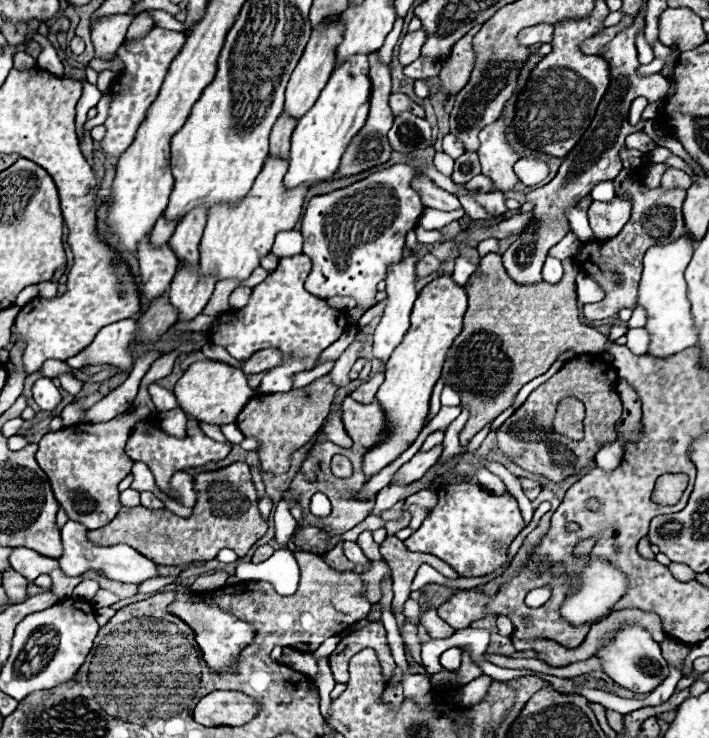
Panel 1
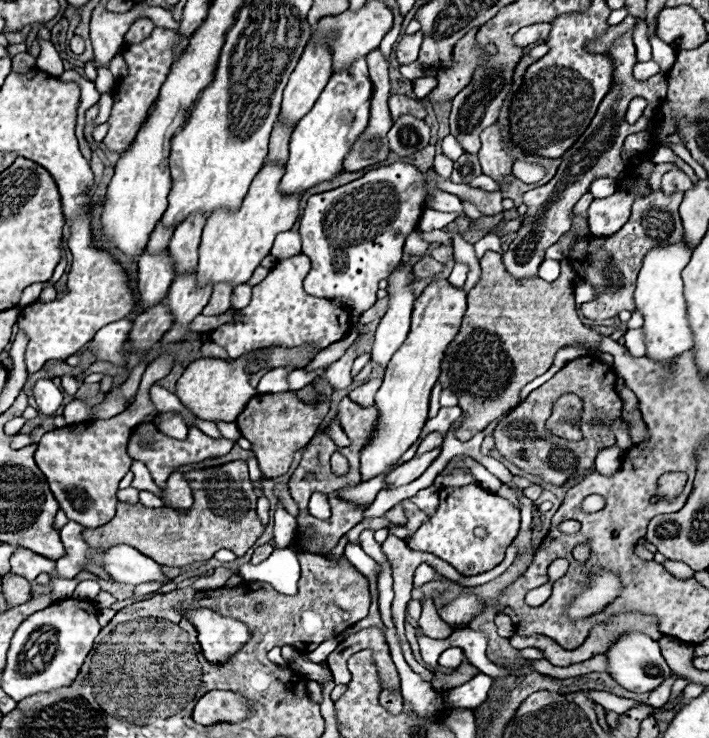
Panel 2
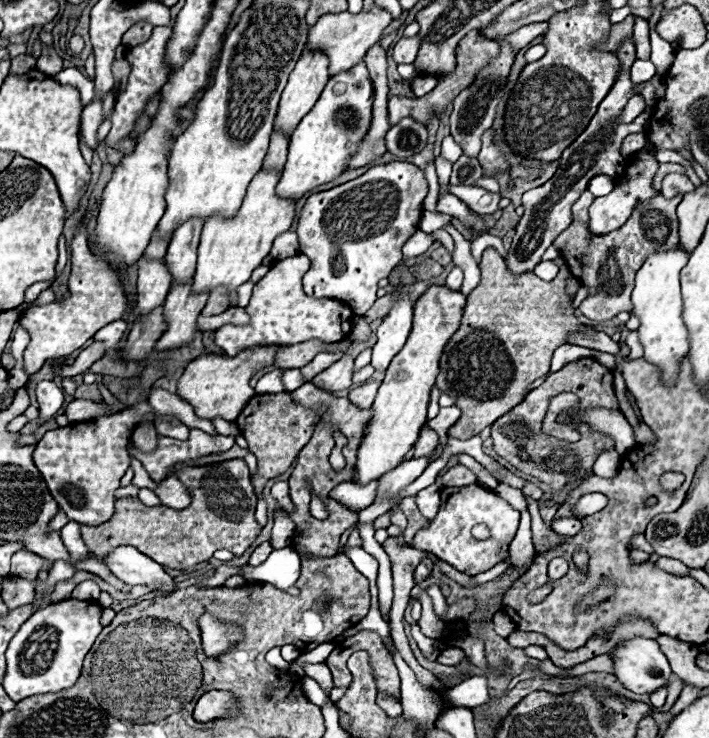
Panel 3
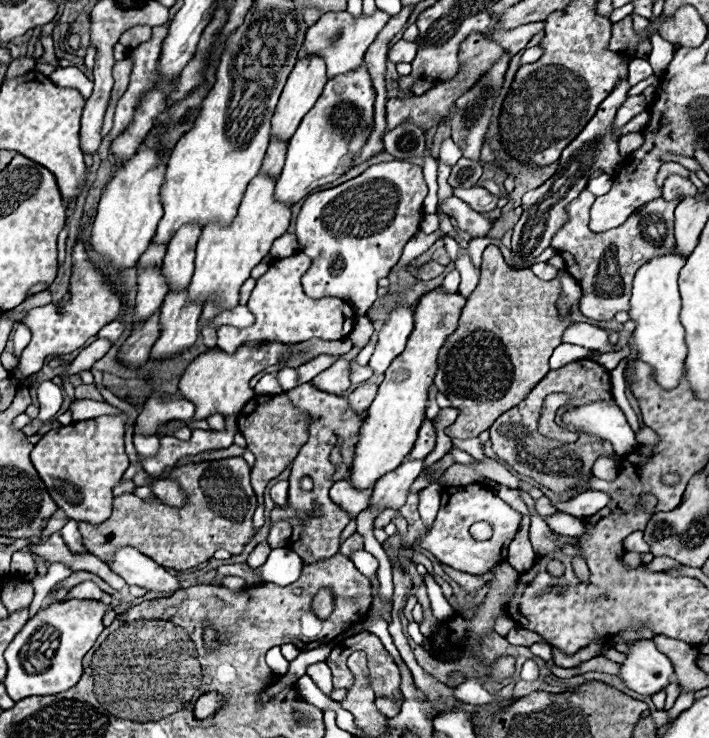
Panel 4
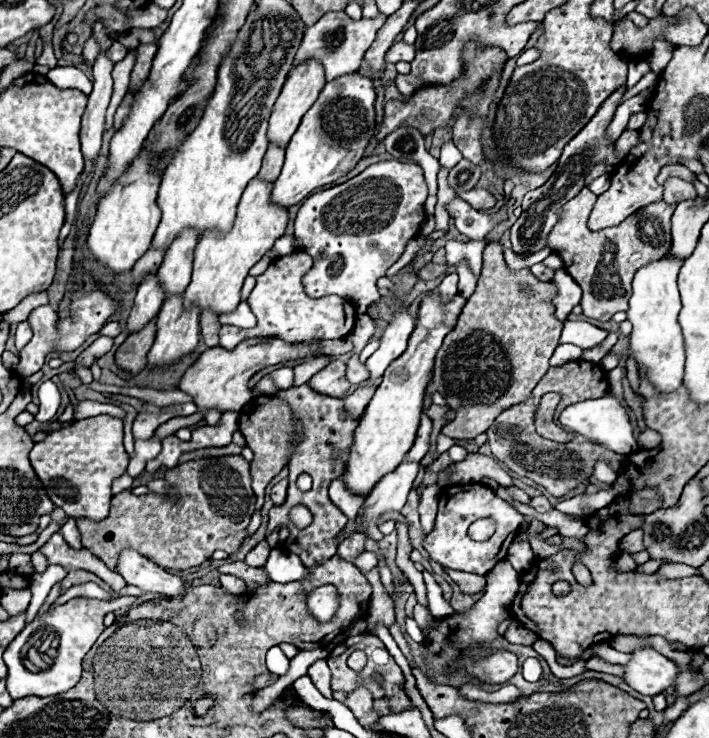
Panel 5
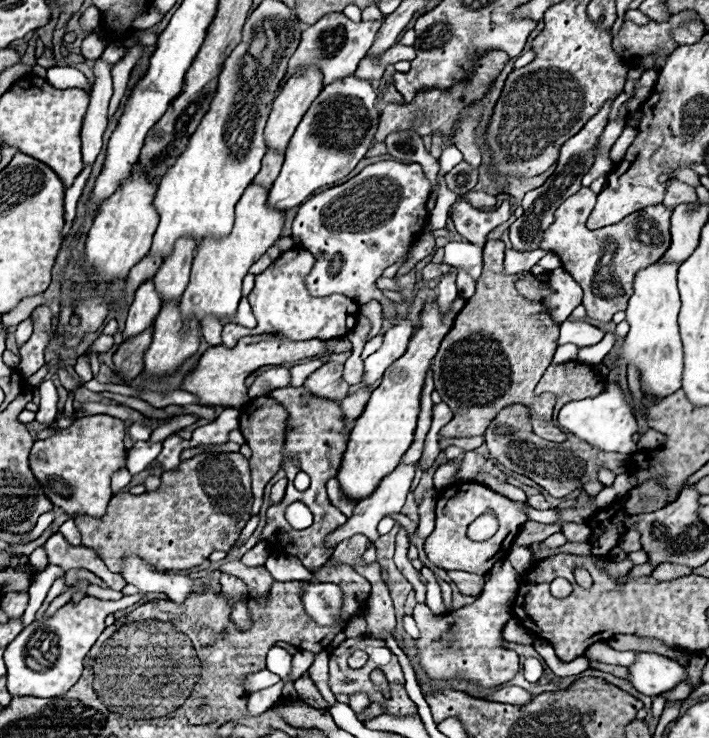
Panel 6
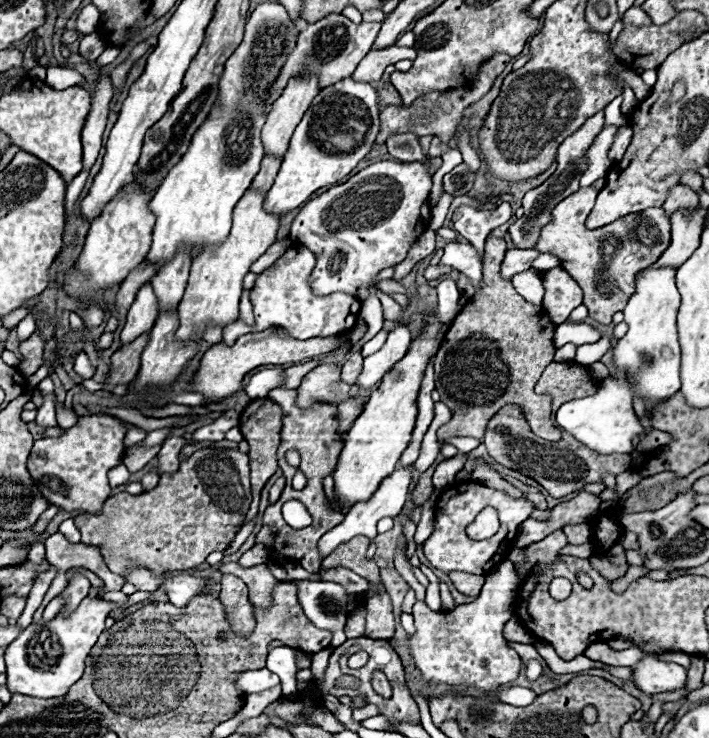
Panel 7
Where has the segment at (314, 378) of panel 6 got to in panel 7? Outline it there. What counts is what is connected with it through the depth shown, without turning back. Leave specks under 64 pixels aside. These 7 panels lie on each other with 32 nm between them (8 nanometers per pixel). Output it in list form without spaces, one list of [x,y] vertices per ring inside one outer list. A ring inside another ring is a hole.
[[[320,364],[316,370],[306,374],[298,386],[298,408],[310,408],[318,402],[340,404],[350,400],[350,384],[340,382],[340,368],[336,364]]]

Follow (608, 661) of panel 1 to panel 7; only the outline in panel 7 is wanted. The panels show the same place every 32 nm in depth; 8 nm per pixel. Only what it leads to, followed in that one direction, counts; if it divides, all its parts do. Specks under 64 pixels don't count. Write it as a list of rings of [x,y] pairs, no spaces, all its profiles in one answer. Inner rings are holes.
[[[646,656],[640,660],[634,670],[634,684],[646,692],[646,694],[658,694],[658,692],[674,692],[686,686],[688,676],[686,668],[682,668],[676,662],[660,662],[652,656]]]

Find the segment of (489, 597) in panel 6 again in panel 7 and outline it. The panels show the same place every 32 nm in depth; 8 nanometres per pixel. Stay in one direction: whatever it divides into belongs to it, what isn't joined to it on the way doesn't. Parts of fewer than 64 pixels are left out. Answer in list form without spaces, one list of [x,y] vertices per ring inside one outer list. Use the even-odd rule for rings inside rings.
[[[508,560],[488,572],[482,592],[470,604],[460,604],[446,612],[434,612],[426,602],[418,600],[412,609],[416,632],[408,638],[408,652],[420,672],[420,680],[430,688],[438,684],[472,686],[482,694],[494,694],[504,684],[514,682],[520,672],[518,654],[502,636],[504,624],[514,616],[514,600],[514,570]]]

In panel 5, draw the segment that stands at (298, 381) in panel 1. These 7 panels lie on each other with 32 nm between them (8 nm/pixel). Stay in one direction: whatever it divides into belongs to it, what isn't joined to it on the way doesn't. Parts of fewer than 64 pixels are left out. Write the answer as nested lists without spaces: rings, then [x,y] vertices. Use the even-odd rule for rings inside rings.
[[[288,366],[278,368],[278,370],[272,370],[272,372],[268,372],[266,376],[270,376],[272,382],[274,382],[278,388],[290,388],[290,386],[292,386],[292,380],[294,380],[292,368],[288,368]]]

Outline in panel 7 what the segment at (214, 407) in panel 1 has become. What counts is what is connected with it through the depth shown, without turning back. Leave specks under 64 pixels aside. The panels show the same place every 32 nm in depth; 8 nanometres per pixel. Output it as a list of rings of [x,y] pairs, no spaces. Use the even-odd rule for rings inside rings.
[[[262,330],[262,332],[252,332],[252,334],[244,334],[240,336],[232,346],[226,346],[224,342],[214,344],[206,350],[202,362],[200,362],[200,370],[196,374],[196,380],[192,382],[190,390],[192,392],[202,392],[206,398],[210,398],[212,402],[220,402],[232,394],[236,394],[238,390],[242,390],[242,378],[246,372],[250,372],[256,366],[264,366],[264,364],[296,364],[302,362],[306,358],[316,358],[328,352],[334,352],[342,342],[348,340],[348,332],[344,334],[334,334],[334,336],[316,336],[310,340],[296,340],[290,334],[286,334],[284,330]]]

